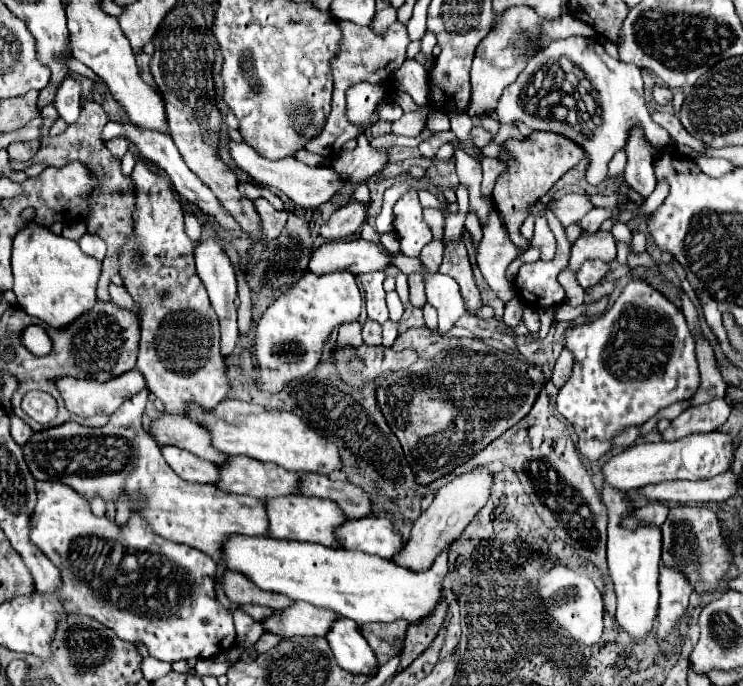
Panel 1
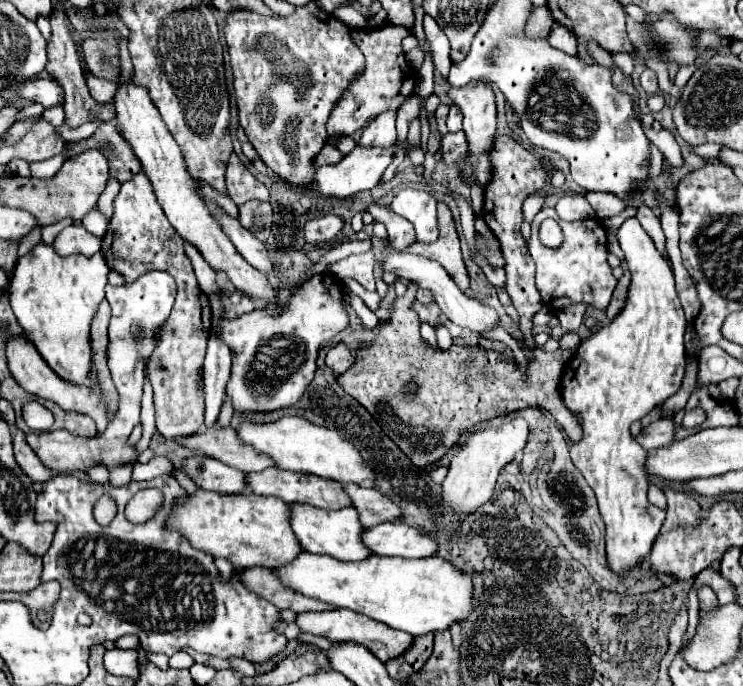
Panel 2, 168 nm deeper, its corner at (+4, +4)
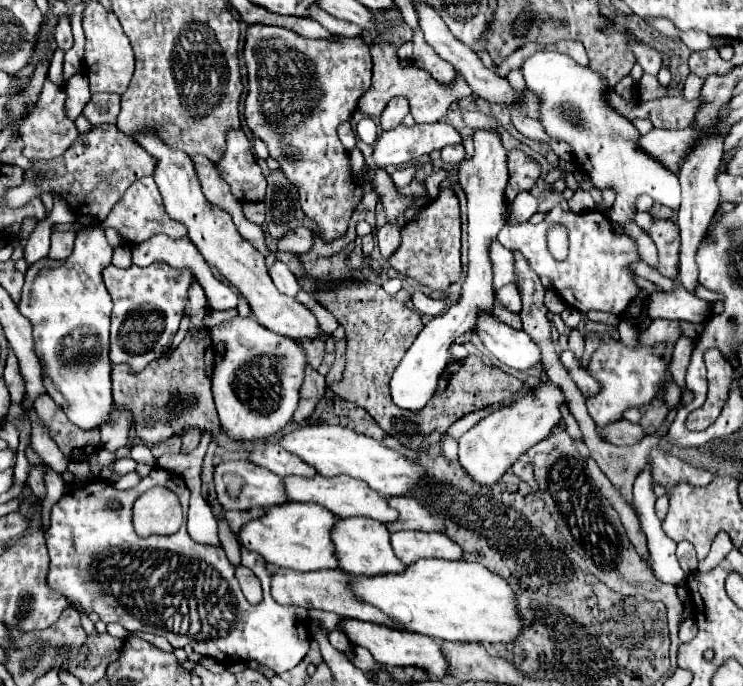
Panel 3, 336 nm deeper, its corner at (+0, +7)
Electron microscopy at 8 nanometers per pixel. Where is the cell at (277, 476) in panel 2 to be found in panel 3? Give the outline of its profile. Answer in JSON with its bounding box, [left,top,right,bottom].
[283,474,397,522]

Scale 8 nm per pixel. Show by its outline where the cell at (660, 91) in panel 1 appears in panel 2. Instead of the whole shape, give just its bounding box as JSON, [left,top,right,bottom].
[641,69,659,93]

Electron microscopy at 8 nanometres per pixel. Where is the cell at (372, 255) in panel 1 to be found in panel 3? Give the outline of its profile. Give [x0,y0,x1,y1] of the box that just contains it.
[475,310,539,370]

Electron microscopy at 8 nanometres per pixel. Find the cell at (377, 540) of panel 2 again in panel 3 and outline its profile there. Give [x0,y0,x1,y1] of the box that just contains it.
[391,530,461,564]

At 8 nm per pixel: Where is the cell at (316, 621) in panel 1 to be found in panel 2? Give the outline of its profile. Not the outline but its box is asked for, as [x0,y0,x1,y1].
[295,609,413,663]

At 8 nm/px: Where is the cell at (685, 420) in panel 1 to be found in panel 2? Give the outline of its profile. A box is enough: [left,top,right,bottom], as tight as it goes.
[635,419,673,451]

